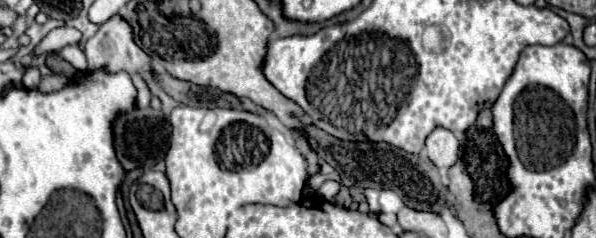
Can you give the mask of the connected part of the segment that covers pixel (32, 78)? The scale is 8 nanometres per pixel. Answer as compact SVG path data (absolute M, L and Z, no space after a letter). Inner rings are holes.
M27 68L25 76L23 76L23 86L25 86L27 90L37 90L37 88L39 88L39 80L41 80L39 70L37 70L37 68Z

